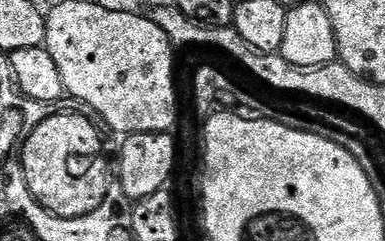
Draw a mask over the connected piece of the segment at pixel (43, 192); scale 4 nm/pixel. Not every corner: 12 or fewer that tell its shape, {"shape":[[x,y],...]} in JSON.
{"shape":[[79,111],[44,119],[19,160],[34,199],[87,216],[107,196],[103,141]]}

